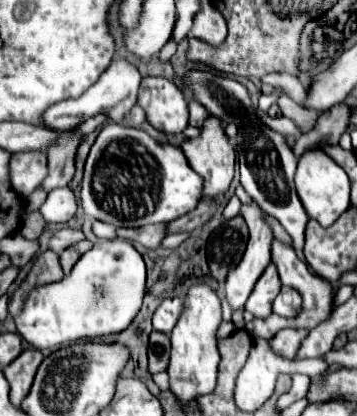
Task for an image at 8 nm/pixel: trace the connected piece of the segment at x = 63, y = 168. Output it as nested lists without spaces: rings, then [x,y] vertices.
[[[77,129],[59,131],[57,141],[51,143],[47,155],[49,155],[49,175],[43,181],[41,187],[47,191],[65,187],[73,175],[75,175],[75,153],[81,141],[85,139],[83,133],[77,133]]]

